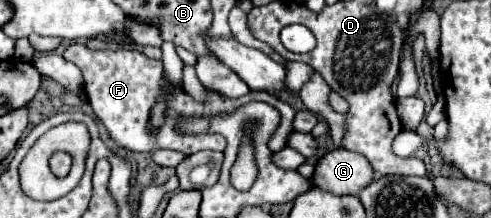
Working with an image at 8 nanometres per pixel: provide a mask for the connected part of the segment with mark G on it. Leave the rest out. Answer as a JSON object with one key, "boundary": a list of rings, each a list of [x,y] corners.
{"boundary":[[[347,149],[329,151],[315,167],[315,185],[323,191],[337,195],[357,195],[367,183],[373,181],[371,163]]]}

